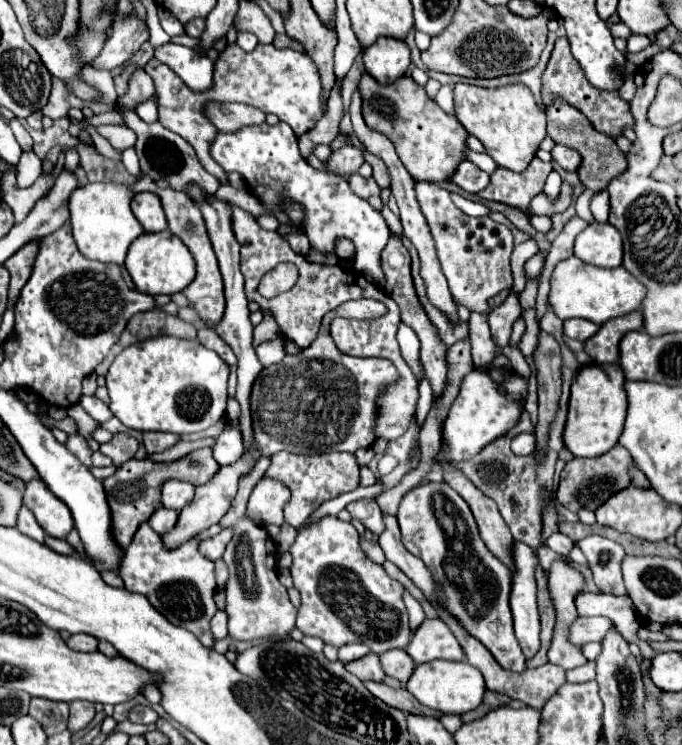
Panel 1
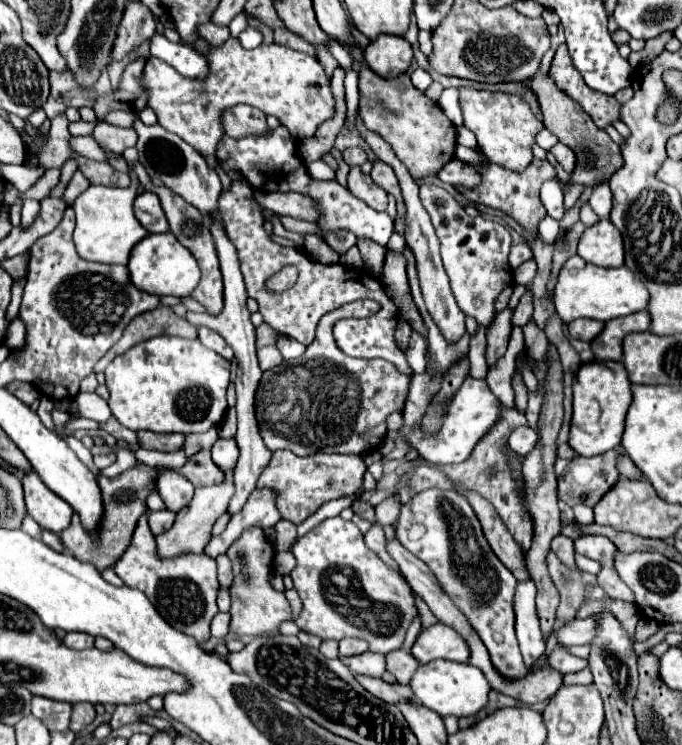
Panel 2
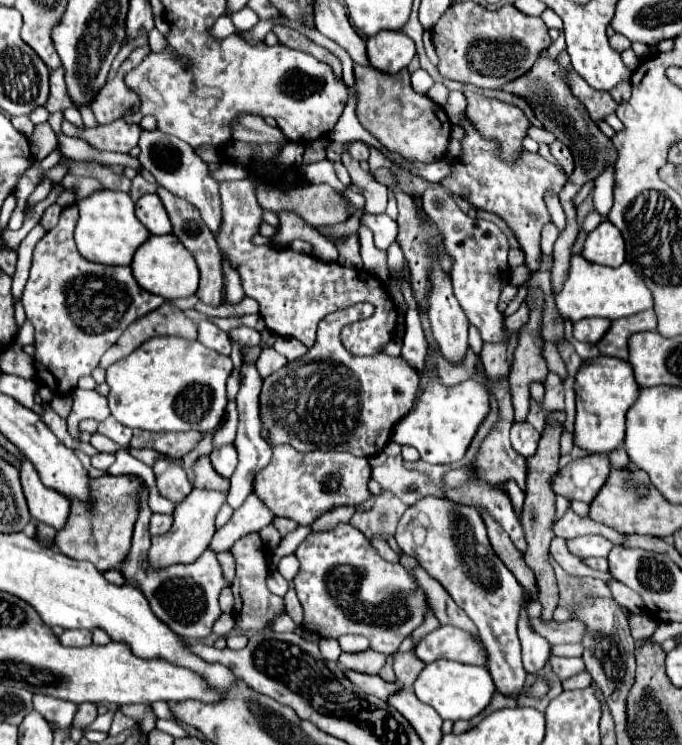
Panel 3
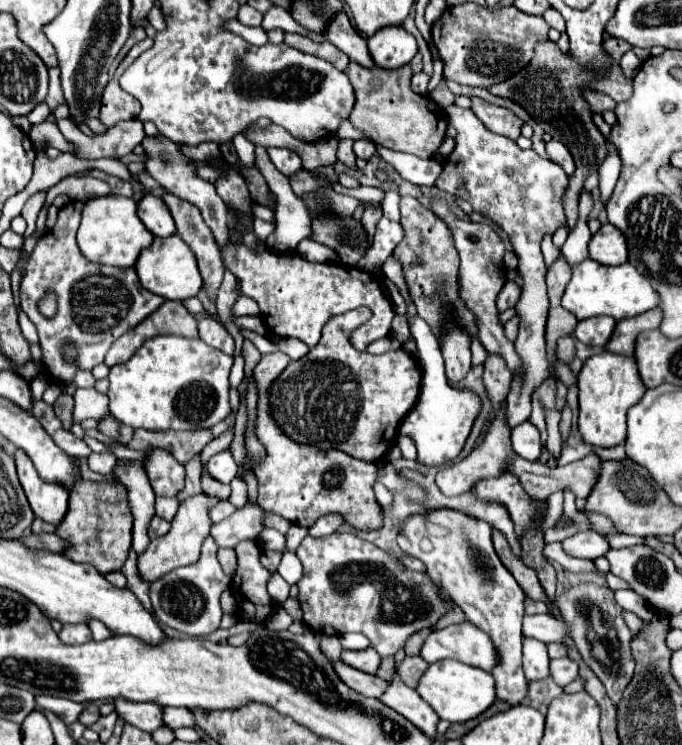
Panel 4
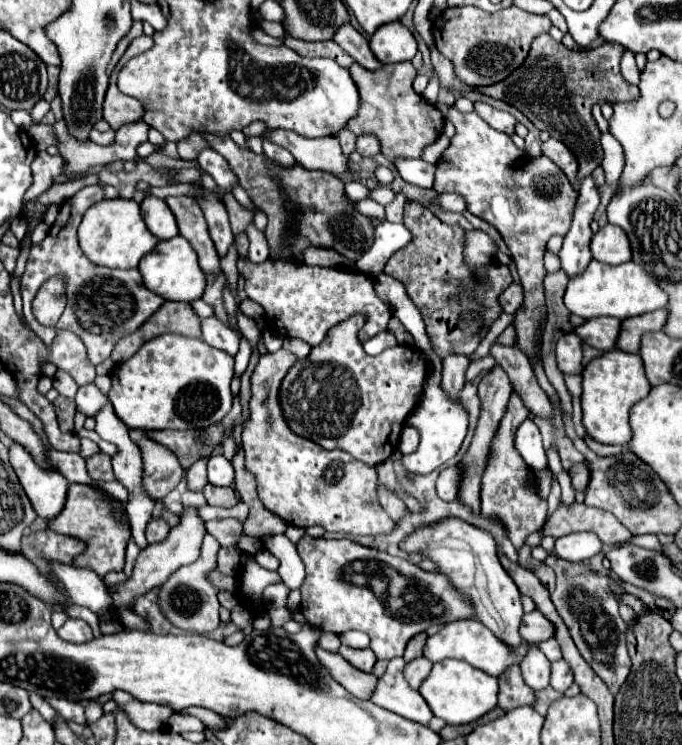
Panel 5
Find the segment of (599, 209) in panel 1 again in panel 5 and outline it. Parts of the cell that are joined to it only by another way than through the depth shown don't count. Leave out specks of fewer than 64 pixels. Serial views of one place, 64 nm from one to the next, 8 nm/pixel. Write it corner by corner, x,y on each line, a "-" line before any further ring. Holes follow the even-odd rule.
602,134
602,148
604,148
604,160
602,160
602,168
604,168
604,176
606,176
606,184
616,184
622,168
624,168
624,154
620,144
612,138
612,134

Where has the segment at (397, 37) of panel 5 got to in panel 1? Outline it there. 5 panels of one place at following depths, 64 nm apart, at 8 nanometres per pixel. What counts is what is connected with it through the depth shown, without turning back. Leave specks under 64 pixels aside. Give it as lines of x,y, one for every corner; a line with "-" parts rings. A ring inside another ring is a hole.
376,40
364,50
366,72
382,86
394,84
410,66
410,50
402,40

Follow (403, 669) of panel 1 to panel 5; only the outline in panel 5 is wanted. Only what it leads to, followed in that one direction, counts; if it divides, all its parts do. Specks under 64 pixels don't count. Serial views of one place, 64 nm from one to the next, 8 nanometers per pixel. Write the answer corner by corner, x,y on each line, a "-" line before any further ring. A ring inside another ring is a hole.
414,658
412,662
408,662
404,668
404,678
410,684
410,688
416,690
420,686
420,682
428,676
430,668
432,668
432,662
426,658

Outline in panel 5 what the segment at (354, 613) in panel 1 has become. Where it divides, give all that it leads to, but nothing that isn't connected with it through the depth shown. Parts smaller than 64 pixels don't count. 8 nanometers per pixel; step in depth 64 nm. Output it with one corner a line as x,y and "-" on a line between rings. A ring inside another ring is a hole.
304,536
298,542
298,554
306,566
306,578
300,586
302,602
300,612
304,614
306,622
318,630
344,634
348,630
360,630
370,636
370,648
374,650
376,658
392,660
394,656
402,656
408,640
428,630
432,624
440,622
454,622
462,618
472,618
472,608
448,588
444,576
436,576
434,572
424,572
416,564
390,556
378,548
362,546
350,538
312,538

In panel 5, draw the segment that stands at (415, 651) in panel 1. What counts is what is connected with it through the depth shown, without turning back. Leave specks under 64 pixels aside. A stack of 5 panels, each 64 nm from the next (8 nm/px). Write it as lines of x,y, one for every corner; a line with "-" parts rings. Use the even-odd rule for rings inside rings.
456,620
456,622
450,622
446,624
438,634
430,636
426,640
426,646
424,646
424,656
430,660
430,662
440,662
444,658
456,658
456,660
464,660
468,662
470,666
474,668
480,668
484,670
486,674
492,674
492,676
498,676
502,674
510,664
516,664
522,660
524,652
528,650
528,644
522,642
522,648
520,650
510,650
506,644
502,644
488,628
484,628
480,622
476,620

